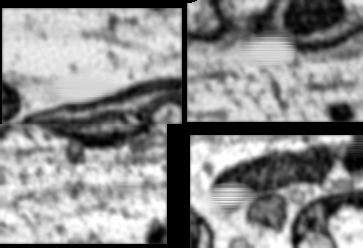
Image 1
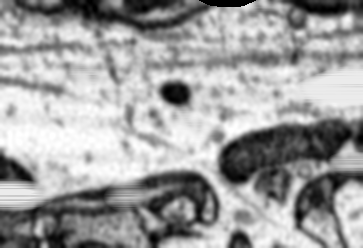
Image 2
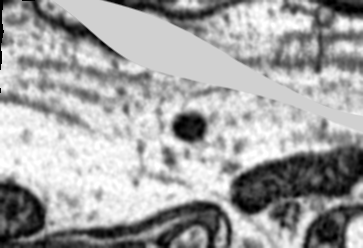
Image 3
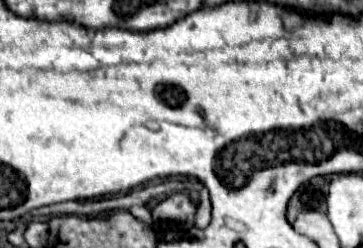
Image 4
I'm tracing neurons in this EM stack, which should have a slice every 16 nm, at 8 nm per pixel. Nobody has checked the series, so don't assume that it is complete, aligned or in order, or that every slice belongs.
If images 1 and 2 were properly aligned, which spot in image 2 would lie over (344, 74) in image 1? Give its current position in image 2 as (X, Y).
(181, 54)

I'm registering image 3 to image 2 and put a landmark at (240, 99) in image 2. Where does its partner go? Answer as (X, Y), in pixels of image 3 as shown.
(257, 125)

